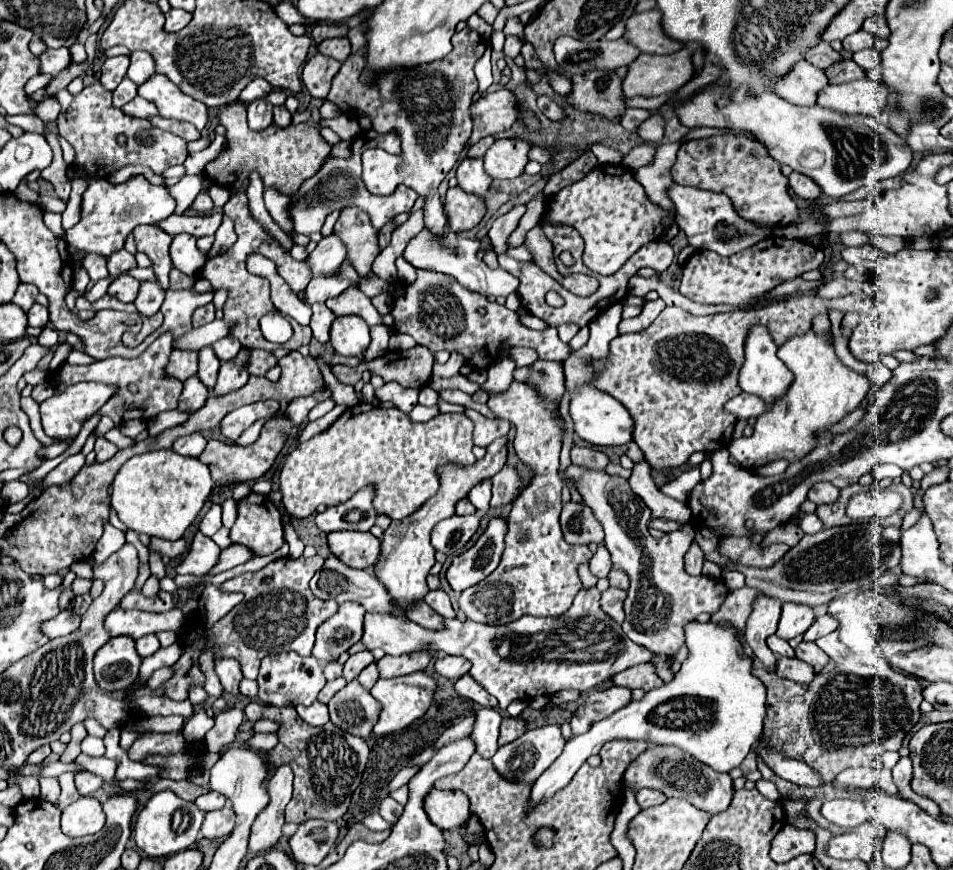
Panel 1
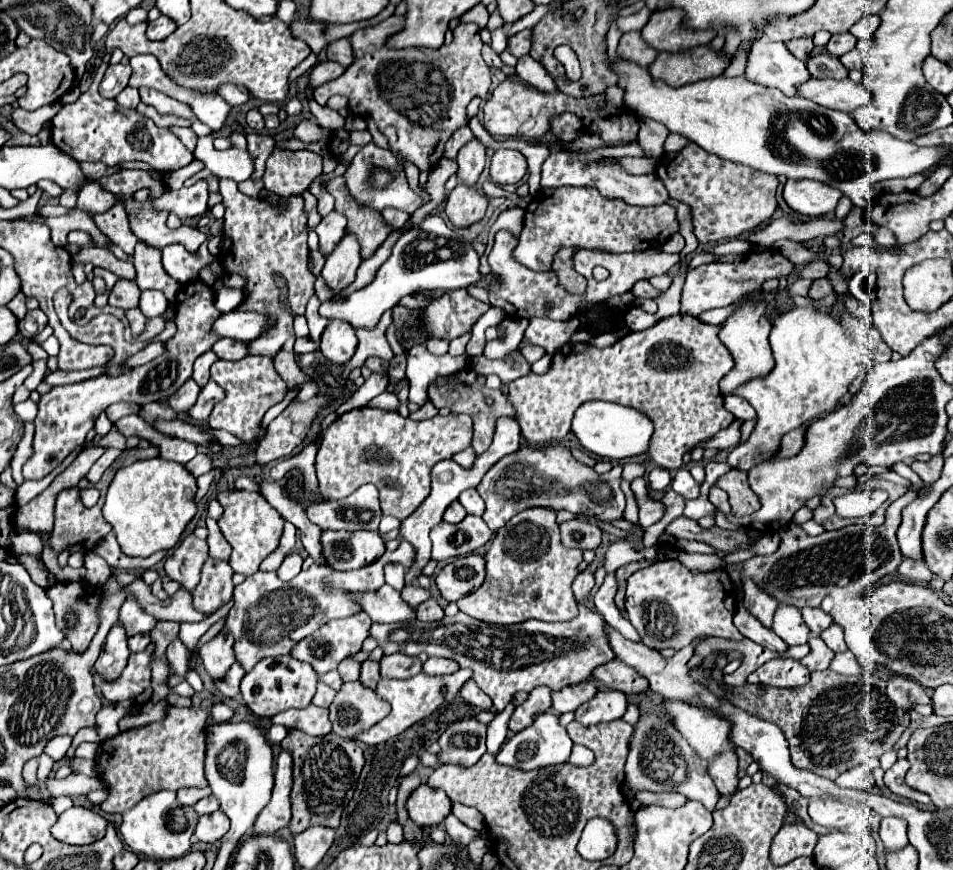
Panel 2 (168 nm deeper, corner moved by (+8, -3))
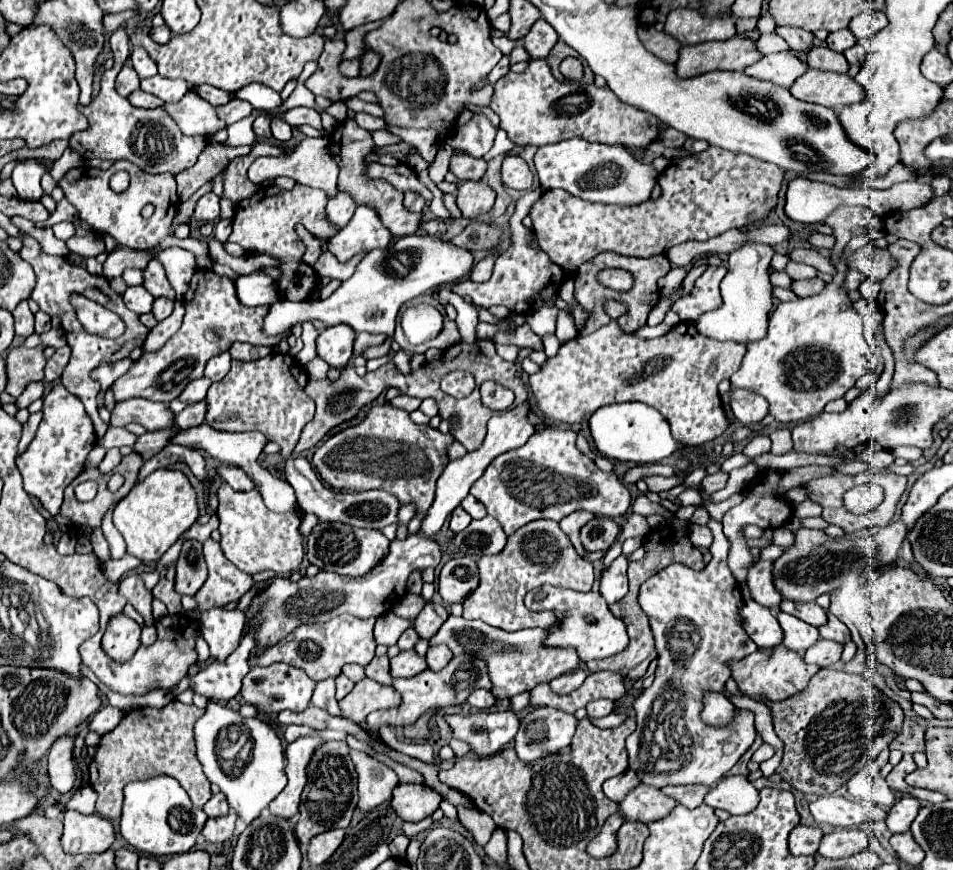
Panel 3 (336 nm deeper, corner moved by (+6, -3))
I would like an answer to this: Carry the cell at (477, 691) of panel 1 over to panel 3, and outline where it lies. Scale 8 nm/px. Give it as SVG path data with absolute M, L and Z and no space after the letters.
M477 689L477 691L473 691L471 695L469 695L469 705L471 707L477 707L477 709L489 709L489 707L493 707L495 705L495 695L491 693L491 691L485 691L485 689Z

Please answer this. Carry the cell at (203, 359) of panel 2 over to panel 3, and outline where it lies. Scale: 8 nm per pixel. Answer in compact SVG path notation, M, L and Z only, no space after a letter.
M221 353L217 357L213 357L211 361L207 361L205 367L205 377L209 377L211 381L221 381L231 369L231 355L229 353Z

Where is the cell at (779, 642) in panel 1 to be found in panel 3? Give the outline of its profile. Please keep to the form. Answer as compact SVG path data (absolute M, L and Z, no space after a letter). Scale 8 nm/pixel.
M745 601L745 605L739 609L739 617L743 617L743 629L757 643L757 647L763 649L781 643L781 625L769 607L763 607L755 601Z

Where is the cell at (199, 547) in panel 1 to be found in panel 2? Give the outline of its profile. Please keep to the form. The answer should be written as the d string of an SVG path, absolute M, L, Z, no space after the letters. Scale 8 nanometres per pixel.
M187 535L171 557L165 561L165 573L179 585L193 589L201 579L201 567L207 561L207 543L195 535Z

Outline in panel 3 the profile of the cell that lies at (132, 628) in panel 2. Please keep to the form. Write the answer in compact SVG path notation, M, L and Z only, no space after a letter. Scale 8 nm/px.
M129 575L129 577L125 577L121 581L121 587L119 589L121 589L119 593L123 593L127 597L127 601L145 617L147 625L151 625L153 623L153 615L151 615L153 595L151 595L151 591L145 589L143 581L137 575Z

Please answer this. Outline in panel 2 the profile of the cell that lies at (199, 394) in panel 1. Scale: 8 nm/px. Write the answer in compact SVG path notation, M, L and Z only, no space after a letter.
M189 379L189 381L185 381L185 383L177 389L177 393L173 393L173 395L169 397L169 405L171 405L177 413L187 413L187 411L195 405L197 395L199 395L199 385L197 385L193 379Z

